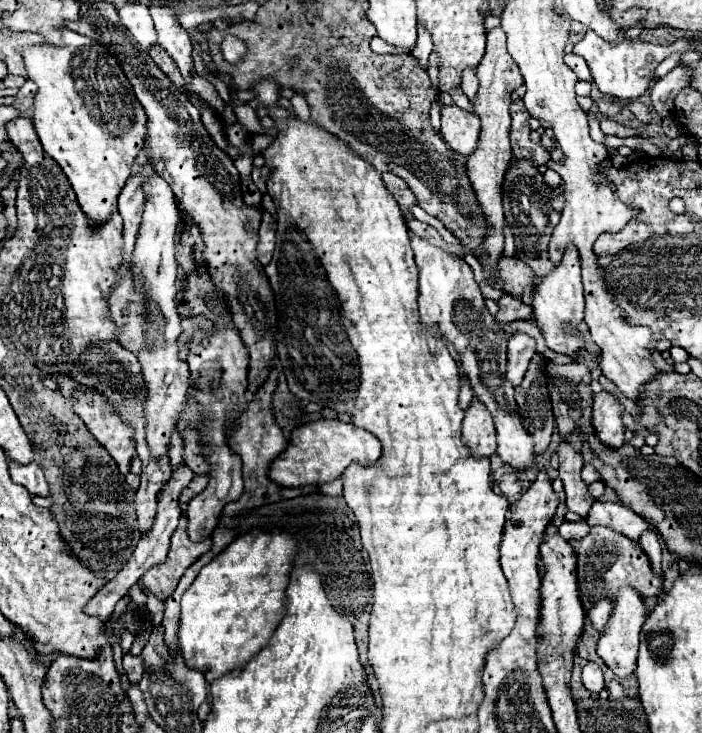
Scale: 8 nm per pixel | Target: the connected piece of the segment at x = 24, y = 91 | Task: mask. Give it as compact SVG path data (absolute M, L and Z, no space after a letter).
M26 80L26 84L18 90L18 94L14 96L14 102L12 106L14 108L30 108L32 104L32 94L34 94L34 82Z

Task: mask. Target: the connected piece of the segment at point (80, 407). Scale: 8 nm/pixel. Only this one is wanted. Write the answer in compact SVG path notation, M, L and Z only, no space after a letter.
M76 392L72 394L74 412L84 420L84 424L90 428L90 432L96 436L96 440L108 448L110 456L116 460L120 472L130 470L130 460L136 456L134 450L134 432L130 426L122 424L120 416L114 412L112 404L106 400L104 394L96 392Z

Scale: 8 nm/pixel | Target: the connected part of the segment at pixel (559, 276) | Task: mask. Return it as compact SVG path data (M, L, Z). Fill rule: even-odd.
M574 244L566 246L558 266L554 266L554 270L548 272L546 276L542 276L540 282L536 284L534 318L538 320L538 326L540 326L544 340L546 340L546 346L550 350L560 352L560 354L574 354L576 350L586 348L586 344L578 344L578 340L566 340L566 336L562 336L562 328L560 328L564 322L582 326L582 318L584 318L584 296L582 296L582 282L580 282L580 254Z

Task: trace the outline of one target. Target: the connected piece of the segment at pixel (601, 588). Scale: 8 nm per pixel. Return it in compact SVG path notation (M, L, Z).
M592 526L584 538L570 540L570 544L576 550L576 558L578 558L576 572L578 572L580 600L598 632L602 632L606 624L606 616L610 614L614 602L614 588L622 584L634 584L634 588L638 588L642 598L654 596L654 604L650 604L650 610L656 606L658 596L662 592L662 580L654 580L654 574L650 572L650 564L646 564L646 558L642 556L642 548L638 548L638 544L604 526Z

